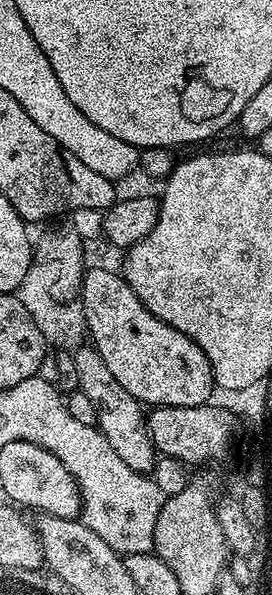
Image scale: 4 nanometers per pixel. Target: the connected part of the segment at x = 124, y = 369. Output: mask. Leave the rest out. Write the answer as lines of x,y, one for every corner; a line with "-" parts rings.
96,267
85,270
84,280
81,281
78,300
85,315
86,335
90,340
91,346
95,347
96,352
106,361
106,369
114,373
114,378
130,393
139,403
154,407
203,407
209,402
208,399
214,392
212,381
212,370
210,361
206,361
206,353
198,349
186,333
178,333
166,321
154,317
142,301
130,289
130,285
124,280
123,274
107,271
104,267

